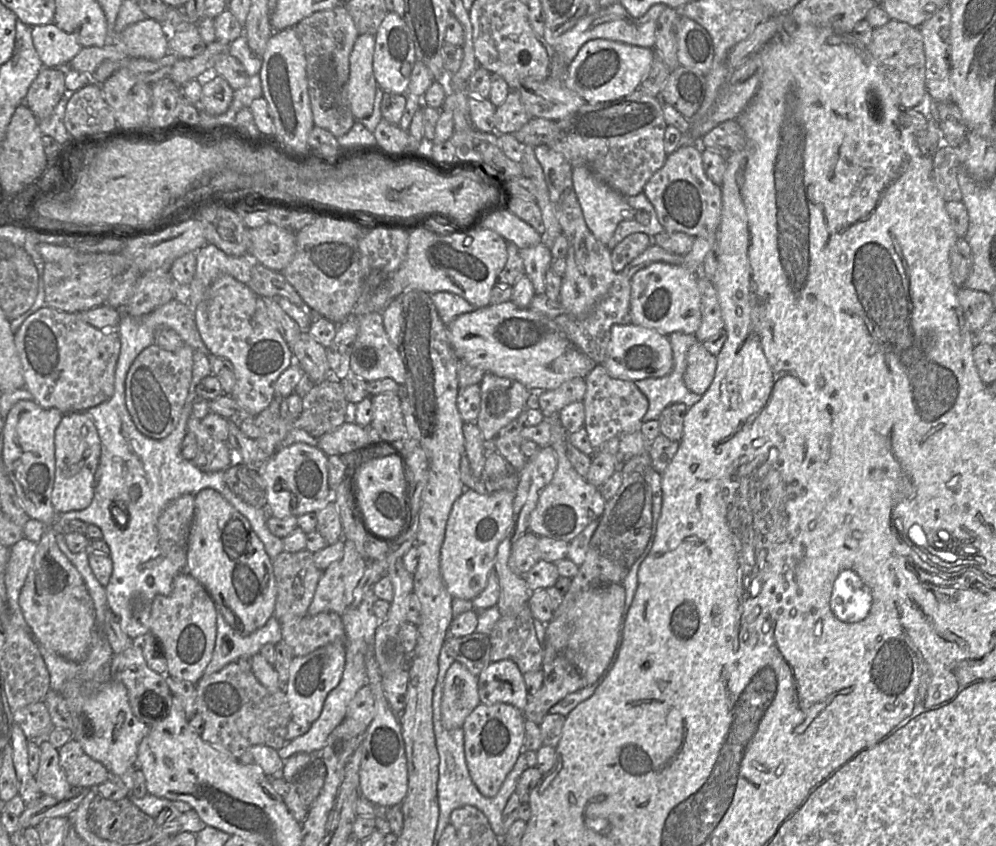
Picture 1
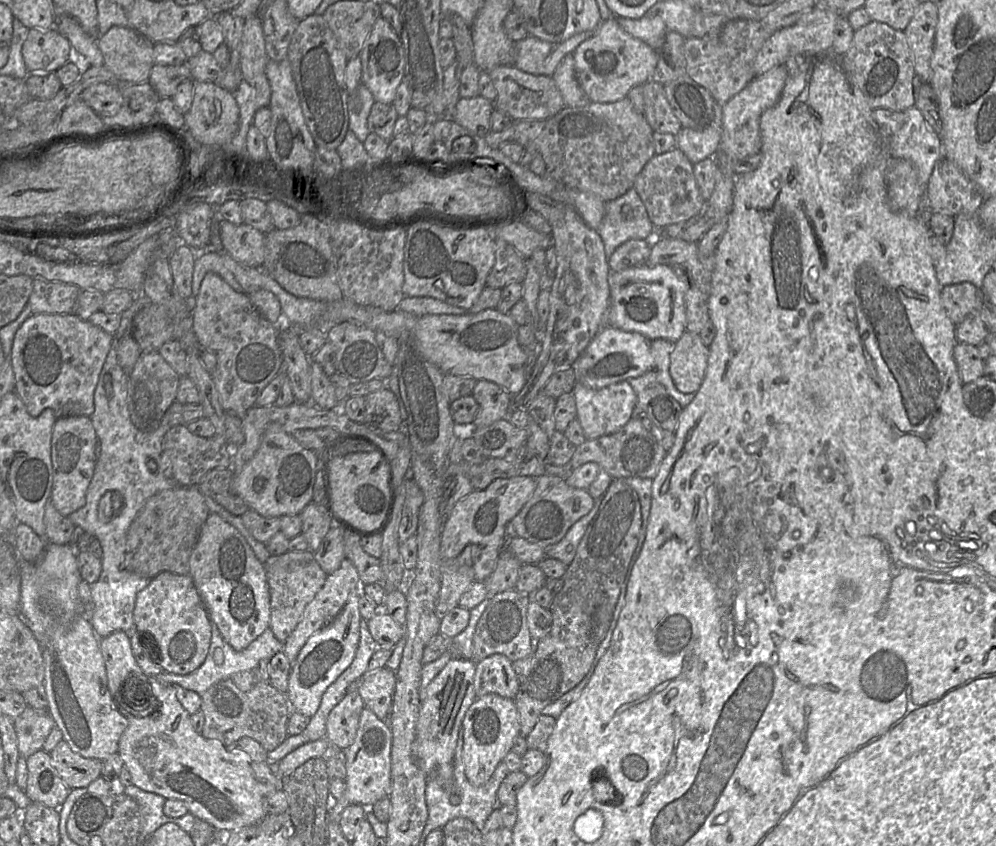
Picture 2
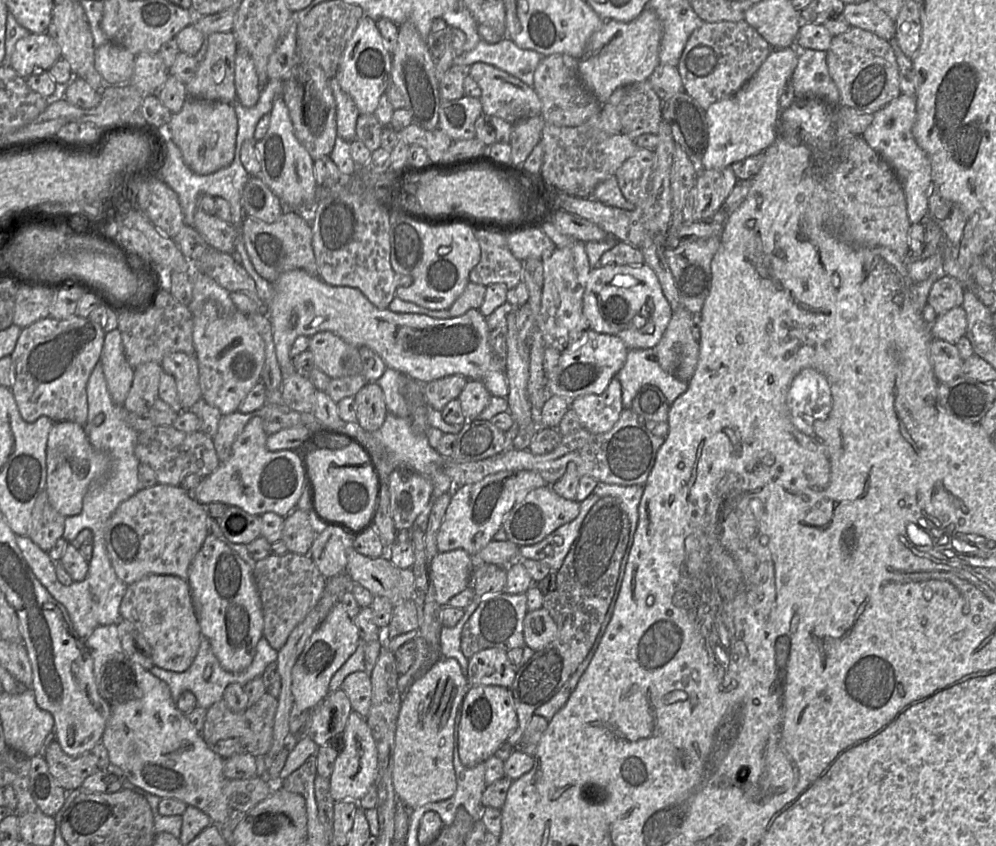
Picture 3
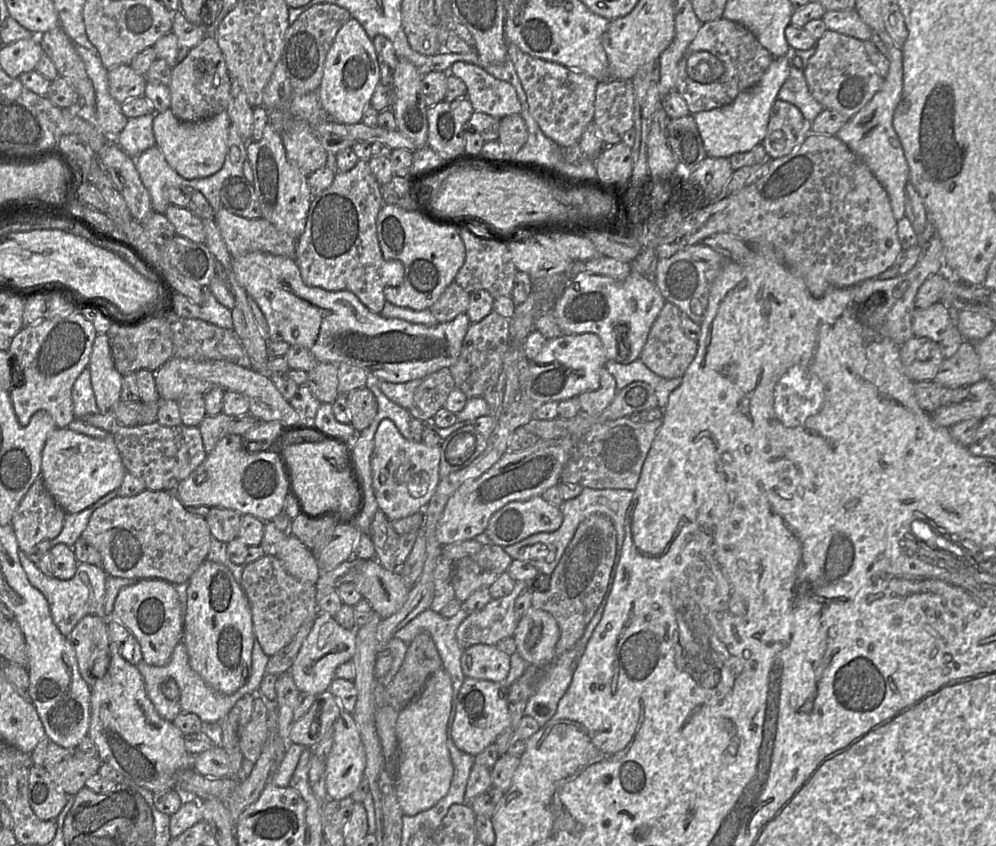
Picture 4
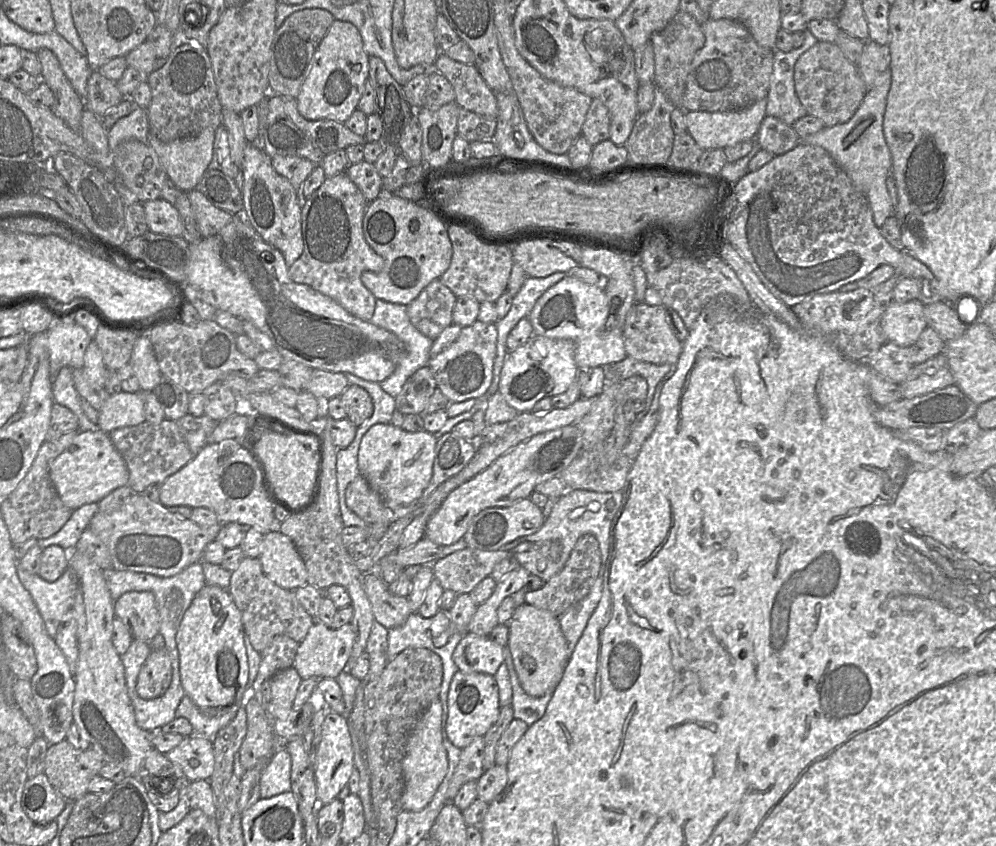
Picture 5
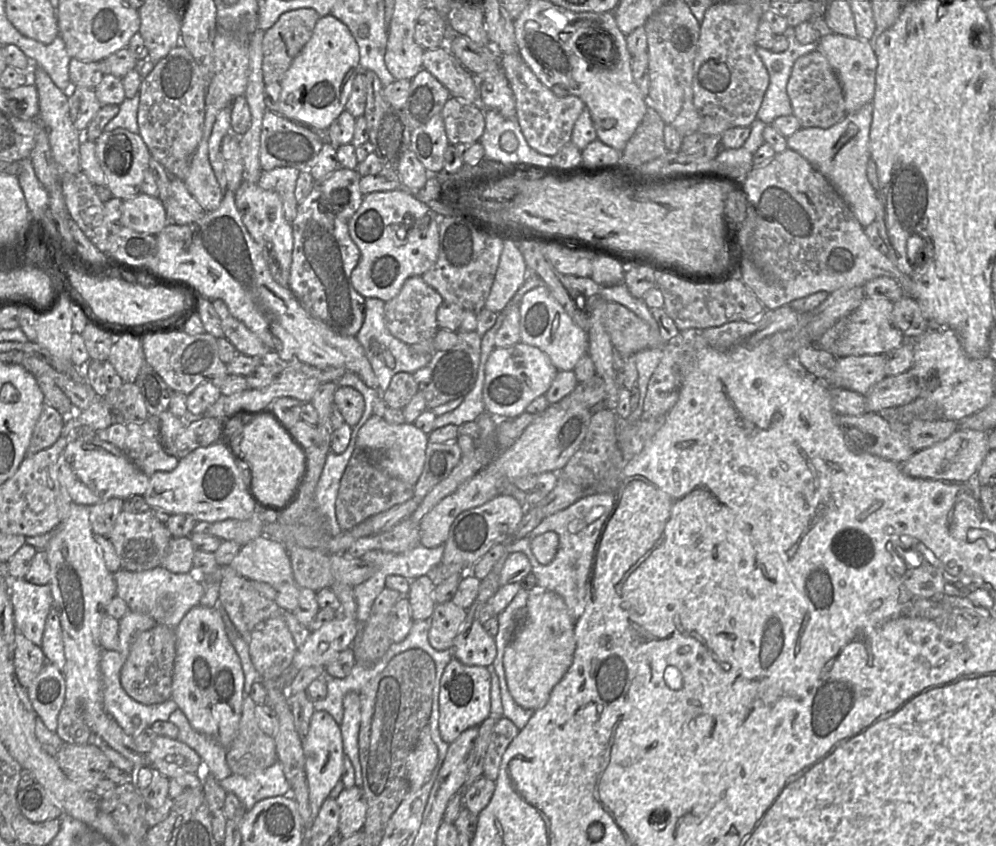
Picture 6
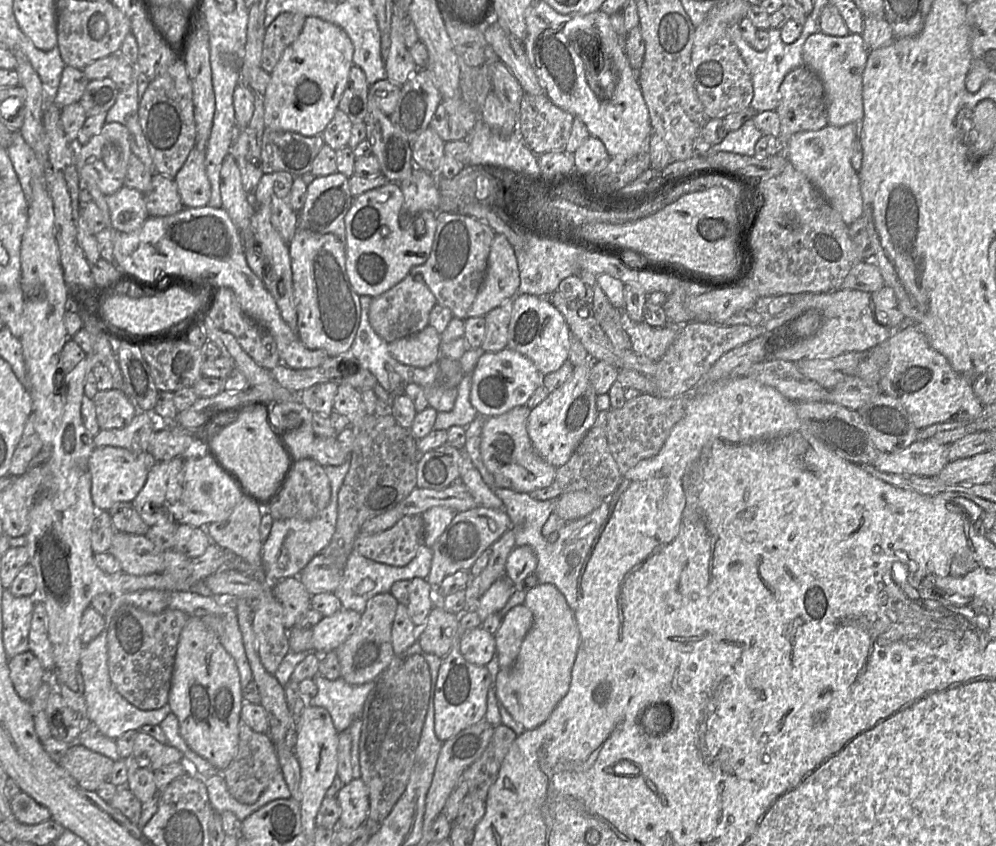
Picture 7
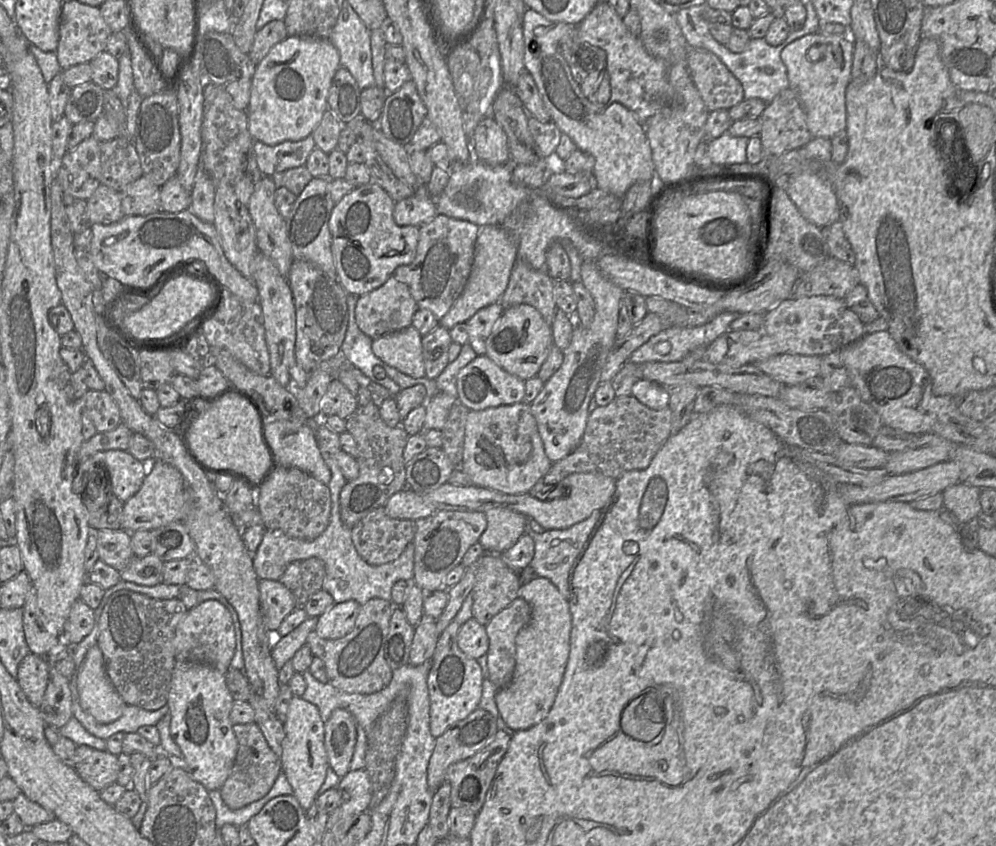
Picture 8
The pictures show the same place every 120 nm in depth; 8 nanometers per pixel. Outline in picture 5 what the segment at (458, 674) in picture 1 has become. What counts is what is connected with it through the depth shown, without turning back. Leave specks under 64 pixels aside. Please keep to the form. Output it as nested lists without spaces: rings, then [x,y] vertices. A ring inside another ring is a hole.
[[[437,698],[409,733],[407,753],[403,760],[405,791],[402,809],[405,811],[423,810],[433,799],[448,772],[448,756],[442,737],[442,718],[443,707]]]

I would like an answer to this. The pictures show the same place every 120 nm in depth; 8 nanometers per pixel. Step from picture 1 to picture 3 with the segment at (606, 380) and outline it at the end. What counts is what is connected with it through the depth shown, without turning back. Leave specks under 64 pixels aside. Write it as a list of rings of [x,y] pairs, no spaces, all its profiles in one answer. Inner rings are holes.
[[[616,377],[599,394],[587,394],[575,398],[571,407],[578,415],[583,428],[592,433],[605,433],[618,421],[622,403],[622,386]]]

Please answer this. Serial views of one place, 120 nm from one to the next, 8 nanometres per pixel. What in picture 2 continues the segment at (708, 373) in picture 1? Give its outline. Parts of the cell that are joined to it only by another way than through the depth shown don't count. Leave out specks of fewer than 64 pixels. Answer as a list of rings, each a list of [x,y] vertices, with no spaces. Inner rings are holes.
[[[685,331],[675,342],[673,351],[670,355],[670,374],[675,387],[682,393],[696,393],[705,377],[709,348],[705,346],[699,334]]]

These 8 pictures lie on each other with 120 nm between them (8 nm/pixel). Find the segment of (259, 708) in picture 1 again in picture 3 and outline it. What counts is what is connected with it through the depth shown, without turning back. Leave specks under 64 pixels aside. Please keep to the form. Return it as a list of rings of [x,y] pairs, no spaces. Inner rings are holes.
[[[265,693],[254,705],[244,711],[234,713],[220,700],[207,709],[201,736],[206,743],[215,743],[228,738],[239,739],[247,753],[255,757],[265,757],[273,742],[274,719],[278,707],[278,699]]]

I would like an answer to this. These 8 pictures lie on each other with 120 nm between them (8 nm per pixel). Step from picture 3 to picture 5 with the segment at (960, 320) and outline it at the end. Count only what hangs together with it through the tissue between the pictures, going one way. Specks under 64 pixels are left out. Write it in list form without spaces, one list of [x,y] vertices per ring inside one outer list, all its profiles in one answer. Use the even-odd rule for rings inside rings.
[[[918,300],[892,301],[880,319],[886,341],[903,347],[912,346],[928,327],[924,306]]]

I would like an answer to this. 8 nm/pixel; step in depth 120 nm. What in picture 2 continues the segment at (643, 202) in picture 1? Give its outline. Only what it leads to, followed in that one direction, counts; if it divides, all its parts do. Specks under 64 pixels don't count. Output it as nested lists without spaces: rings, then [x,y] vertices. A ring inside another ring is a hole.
[[[632,187],[622,196],[605,202],[604,217],[596,231],[609,259],[622,243],[630,239],[646,239],[653,228],[641,198]]]

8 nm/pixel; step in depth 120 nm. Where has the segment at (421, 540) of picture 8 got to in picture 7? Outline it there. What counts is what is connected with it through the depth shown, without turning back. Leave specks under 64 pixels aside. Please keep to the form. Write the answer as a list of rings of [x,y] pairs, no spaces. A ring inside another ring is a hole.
[[[477,506],[473,509],[456,512],[431,547],[431,567],[426,580],[433,587],[438,587],[442,580],[458,570],[469,571],[477,558],[496,542],[511,526],[508,514],[504,509],[492,509]]]

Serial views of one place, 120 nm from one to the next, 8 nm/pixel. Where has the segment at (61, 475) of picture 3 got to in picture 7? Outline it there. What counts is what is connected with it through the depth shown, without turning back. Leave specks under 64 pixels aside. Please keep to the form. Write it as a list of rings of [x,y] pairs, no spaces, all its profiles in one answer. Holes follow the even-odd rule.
[[[116,446],[95,447],[88,459],[88,470],[92,502],[98,510],[105,511],[117,502],[132,502],[143,487],[148,473],[141,455]]]

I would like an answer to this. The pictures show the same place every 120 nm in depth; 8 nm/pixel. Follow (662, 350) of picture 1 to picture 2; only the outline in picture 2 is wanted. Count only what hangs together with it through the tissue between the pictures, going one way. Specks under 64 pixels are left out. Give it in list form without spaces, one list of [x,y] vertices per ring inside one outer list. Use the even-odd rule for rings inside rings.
[[[603,327],[571,366],[577,383],[596,389],[644,374],[654,363],[651,341],[638,332]]]

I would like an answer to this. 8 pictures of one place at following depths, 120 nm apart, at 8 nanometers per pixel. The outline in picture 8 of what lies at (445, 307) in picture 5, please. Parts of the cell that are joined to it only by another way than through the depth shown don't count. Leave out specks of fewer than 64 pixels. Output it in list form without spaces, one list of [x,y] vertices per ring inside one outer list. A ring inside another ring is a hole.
[[[391,276],[380,287],[359,295],[355,305],[355,320],[360,330],[374,340],[412,326],[413,315],[418,310],[407,285]]]

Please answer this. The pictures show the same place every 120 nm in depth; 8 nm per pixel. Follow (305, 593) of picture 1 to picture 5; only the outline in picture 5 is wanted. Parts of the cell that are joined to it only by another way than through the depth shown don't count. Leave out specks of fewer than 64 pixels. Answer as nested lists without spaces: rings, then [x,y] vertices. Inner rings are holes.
[[[244,558],[241,561],[239,567],[231,572],[230,584],[227,591],[241,613],[244,632],[257,652],[261,652],[276,635],[288,636],[300,643],[308,633],[310,627],[315,623],[314,617],[302,607],[292,590],[276,585],[265,576],[258,558]]]

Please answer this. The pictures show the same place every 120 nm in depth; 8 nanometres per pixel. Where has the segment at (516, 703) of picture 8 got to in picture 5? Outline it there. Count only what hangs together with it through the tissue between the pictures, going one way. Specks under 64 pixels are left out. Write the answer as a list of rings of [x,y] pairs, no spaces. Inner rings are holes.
[[[524,602],[516,608],[507,625],[508,648],[524,692],[532,697],[540,697],[548,691],[554,691],[563,677],[569,659],[567,641],[558,618],[547,610]]]

